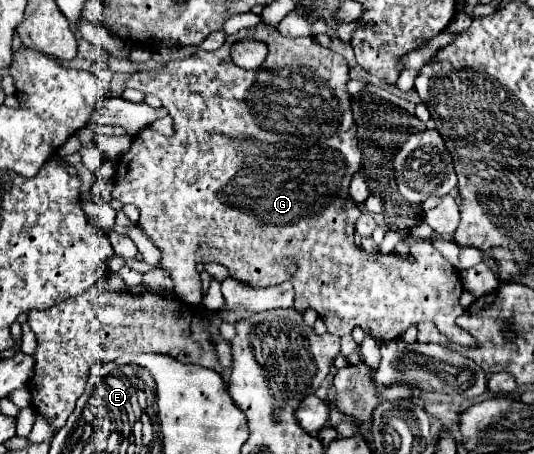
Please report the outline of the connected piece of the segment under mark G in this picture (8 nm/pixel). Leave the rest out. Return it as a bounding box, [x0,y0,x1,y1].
[112,23,472,347]

